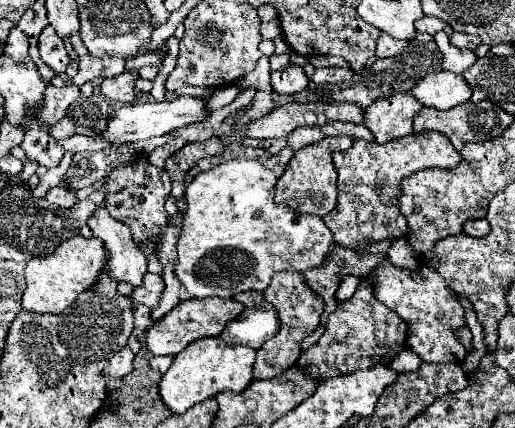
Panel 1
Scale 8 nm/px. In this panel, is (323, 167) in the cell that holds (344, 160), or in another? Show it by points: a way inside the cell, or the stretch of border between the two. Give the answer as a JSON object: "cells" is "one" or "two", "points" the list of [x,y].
{"cells":"two","points":[[323,218],[324,215],[330,213],[337,205],[338,172],[333,162],[333,154],[341,150],[350,149],[353,145],[353,140]]}

